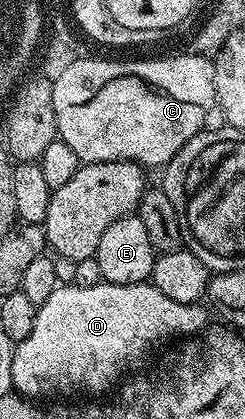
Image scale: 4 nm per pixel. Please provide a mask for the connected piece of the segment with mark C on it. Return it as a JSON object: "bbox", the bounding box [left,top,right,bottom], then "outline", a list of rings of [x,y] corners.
{"bbox":[52,58,217,168],"outline":[[[185,58],[183,60],[162,60],[156,62],[151,60],[149,64],[140,62],[137,66],[115,66],[112,63],[105,62],[77,62],[71,69],[64,74],[63,78],[54,78],[52,91],[54,92],[54,120],[56,121],[56,132],[59,141],[70,144],[74,152],[80,157],[81,163],[90,162],[136,162],[139,166],[151,168],[163,168],[174,155],[180,151],[182,144],[186,144],[194,135],[205,129],[212,113],[212,107],[217,105],[216,101],[216,72],[210,70],[192,70],[194,64],[188,64],[192,60]]]}

